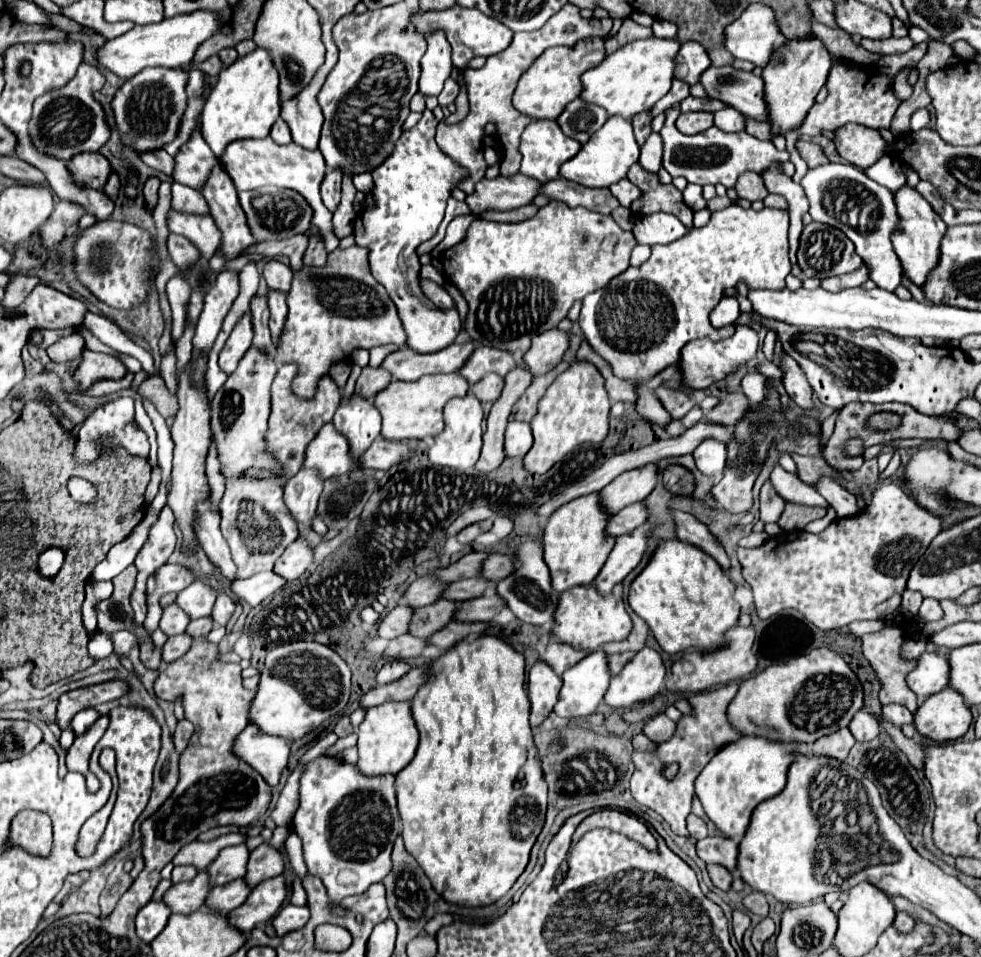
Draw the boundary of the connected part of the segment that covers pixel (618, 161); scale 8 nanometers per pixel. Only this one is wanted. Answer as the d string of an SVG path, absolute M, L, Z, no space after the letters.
M609 117L607 123L581 147L581 151L561 165L561 175L583 187L609 187L627 177L627 171L639 159L639 145L633 137L631 121L623 117Z

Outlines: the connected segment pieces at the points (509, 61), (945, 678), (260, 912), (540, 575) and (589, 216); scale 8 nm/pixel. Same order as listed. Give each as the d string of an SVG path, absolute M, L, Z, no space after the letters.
M571 3L563 5L539 31L531 31L531 33L515 33L511 45L497 53L487 57L485 67L481 69L467 69L465 71L465 81L467 81L467 93L469 93L469 103L471 103L471 111L469 115L457 123L457 125L447 125L447 123L439 123L437 127L437 145L441 145L441 149L459 165L469 169L469 177L459 185L459 189L463 189L465 193L473 193L475 183L481 181L481 177L487 171L487 165L483 161L483 129L487 123L493 123L497 129L497 137L499 143L503 145L503 155L507 157L507 171L501 171L503 177L511 177L519 171L519 163L521 163L521 153L519 153L519 137L523 133L523 129L533 121L529 119L529 115L519 113L511 99L513 99L513 91L517 87L519 77L531 67L531 63L549 47L555 45L567 45L573 47L577 41L587 39L587 37L607 37L607 33L611 31L613 21L607 19L583 19L579 15L579 9Z
M921 653L915 669L907 675L909 689L925 699L939 693L949 683L949 657L941 653Z
M283 875L265 879L251 891L251 895L241 907L229 913L229 921L235 923L239 931L249 933L257 923L267 923L279 911L285 897L287 883Z
M527 541L527 543L523 543L517 549L515 557L519 559L521 569L515 575L499 581L497 583L497 593L505 599L507 607L523 623L531 623L531 625L545 625L545 623L549 623L549 625L553 625L553 613L557 609L559 593L551 587L551 577L549 577L547 565L543 561L543 549L541 549L541 545L535 543L535 541Z
M551 201L541 207L535 217L521 223L475 219L467 229L465 239L441 255L441 263L445 267L445 275L449 275L469 303L469 313L463 323L469 337L479 345L523 355L531 345L531 337L557 327L575 299L583 299L585 295L603 289L615 275L623 273L629 267L629 255L635 245L637 239L633 233L623 231L611 215L593 213L585 207L571 209L565 203Z

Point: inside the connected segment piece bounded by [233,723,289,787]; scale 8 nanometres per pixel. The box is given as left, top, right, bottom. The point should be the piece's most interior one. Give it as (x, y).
(267, 754)

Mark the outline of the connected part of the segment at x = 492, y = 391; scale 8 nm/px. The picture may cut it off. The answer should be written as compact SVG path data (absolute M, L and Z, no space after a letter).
M491 373L491 375L485 375L481 381L477 381L469 391L473 391L481 403L493 403L499 399L501 389L503 389L503 379Z

